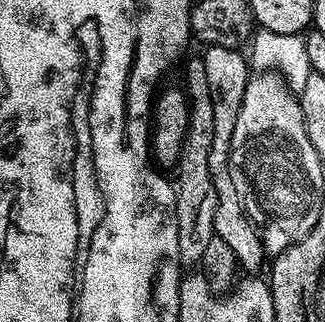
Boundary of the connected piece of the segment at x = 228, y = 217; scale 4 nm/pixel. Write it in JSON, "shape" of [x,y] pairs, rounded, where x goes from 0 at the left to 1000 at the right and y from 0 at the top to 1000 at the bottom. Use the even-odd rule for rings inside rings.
{"shape":[[[674,140],[631,143],[618,168],[628,220],[640,230],[640,270],[652,283],[652,469],[640,481],[640,519],[652,568],[665,581],[671,627],[658,671],[658,733],[674,736],[714,773],[729,798],[729,820],[769,854],[791,851],[806,807],[825,798],[806,764],[806,727],[772,674],[757,665],[726,581],[708,553],[708,447],[714,407],[726,407],[726,357],[738,357],[738,320],[751,320],[751,283],[775,236],[763,177],[742,149],[705,152]]]}

